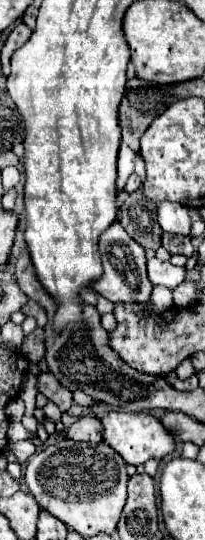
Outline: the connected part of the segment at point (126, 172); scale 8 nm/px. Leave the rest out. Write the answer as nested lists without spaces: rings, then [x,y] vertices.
[[[121,142],[117,156],[117,182],[115,182],[119,192],[125,188],[127,178],[133,174],[133,160],[135,160],[135,152],[125,142]]]

